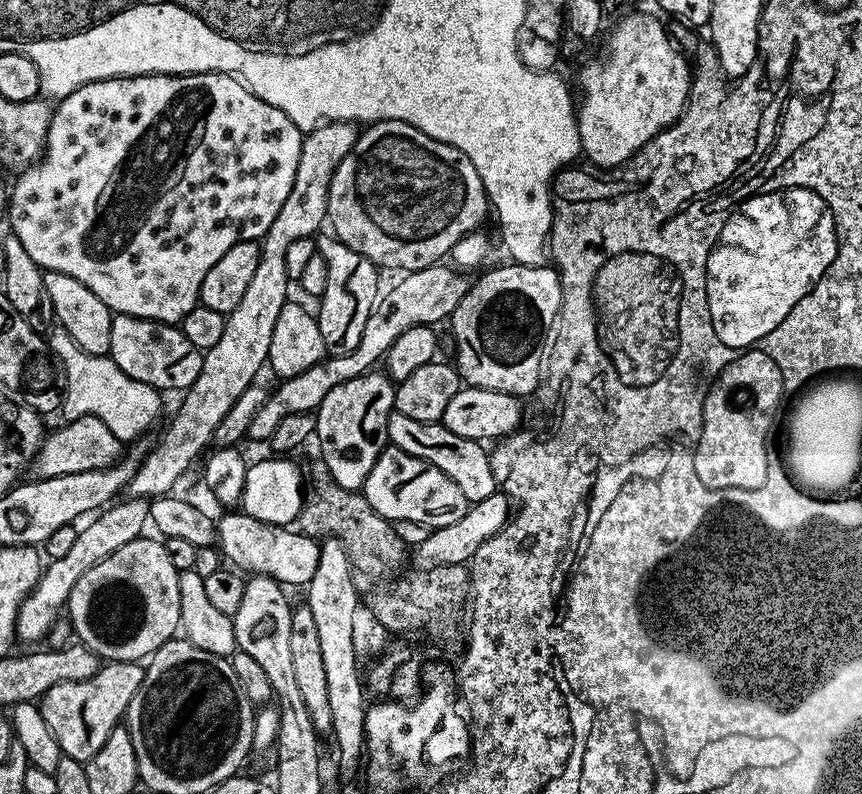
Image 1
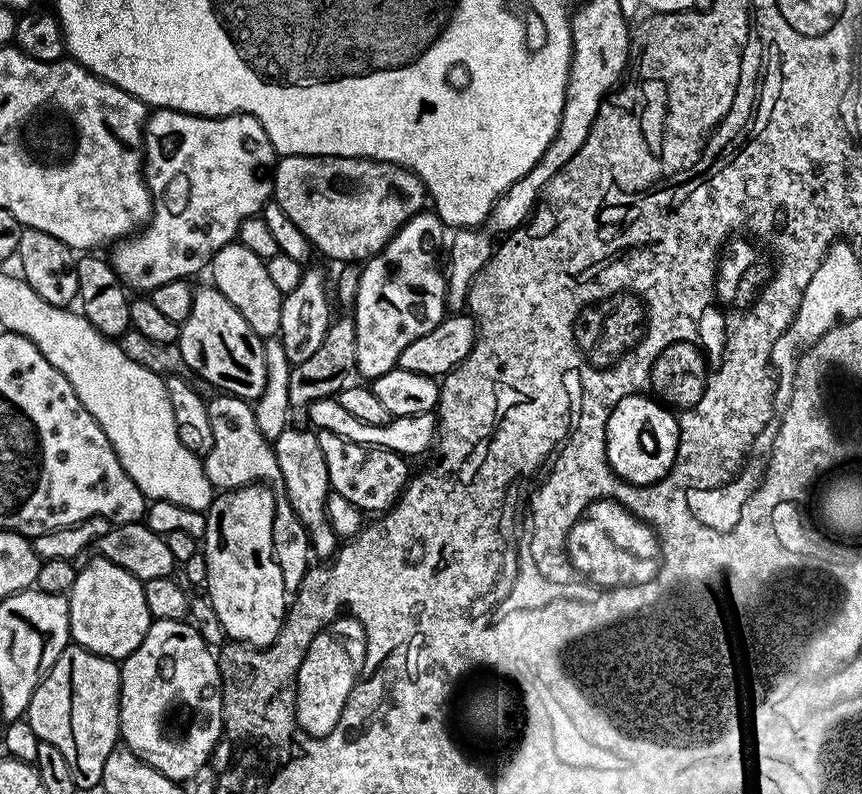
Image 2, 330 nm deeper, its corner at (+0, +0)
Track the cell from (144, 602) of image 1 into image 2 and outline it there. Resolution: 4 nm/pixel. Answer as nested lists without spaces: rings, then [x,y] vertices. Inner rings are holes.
[[[99,554],[77,571],[68,602],[73,643],[108,659],[123,660],[136,650],[152,621],[143,581]]]

